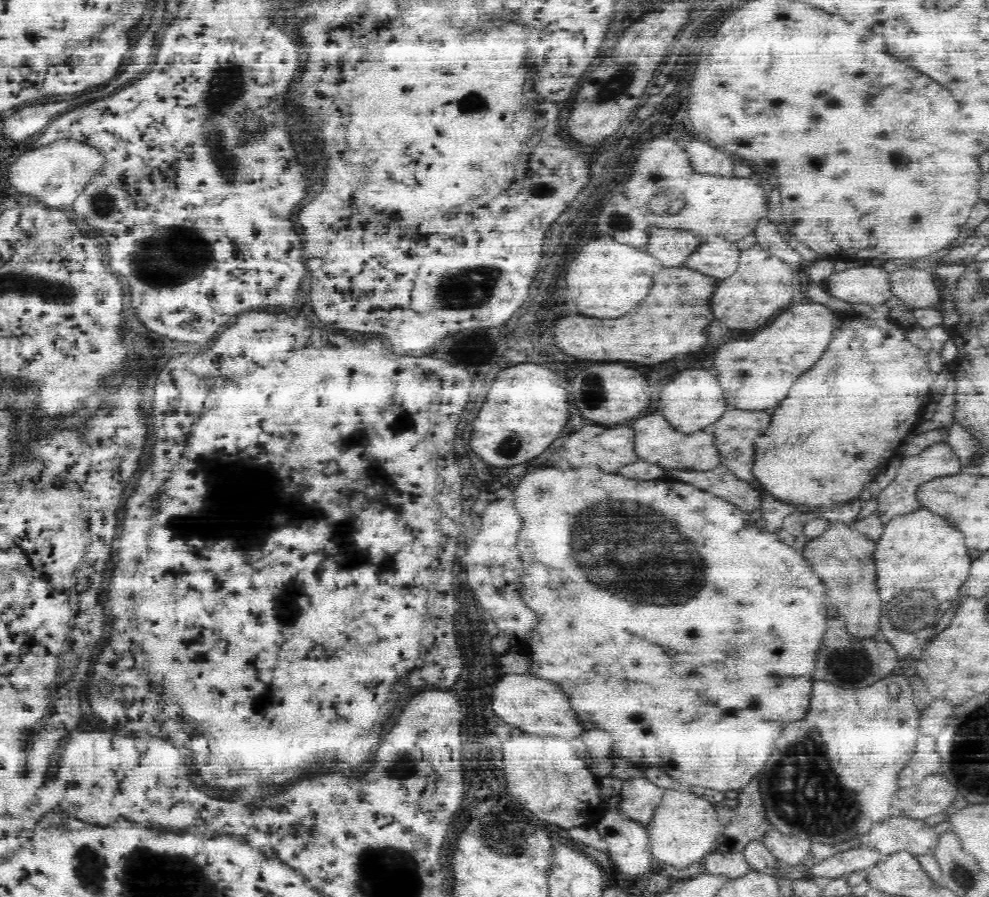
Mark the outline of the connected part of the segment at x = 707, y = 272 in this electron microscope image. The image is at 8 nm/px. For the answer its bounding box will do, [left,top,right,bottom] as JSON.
[685,243,740,280]

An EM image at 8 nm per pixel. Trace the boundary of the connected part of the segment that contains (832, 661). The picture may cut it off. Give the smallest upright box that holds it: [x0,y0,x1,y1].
[812,618,899,689]

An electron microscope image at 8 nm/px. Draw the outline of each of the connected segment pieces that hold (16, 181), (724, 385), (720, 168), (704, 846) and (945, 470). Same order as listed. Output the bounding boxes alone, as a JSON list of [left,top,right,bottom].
[[8,142,100,210],[710,302,839,411],[688,142,734,176],[648,789,723,868],[877,442,964,525]]

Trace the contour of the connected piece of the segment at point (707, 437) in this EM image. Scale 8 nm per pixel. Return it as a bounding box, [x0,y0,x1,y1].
[632,414,718,471]

